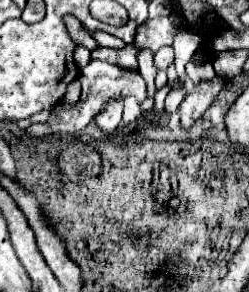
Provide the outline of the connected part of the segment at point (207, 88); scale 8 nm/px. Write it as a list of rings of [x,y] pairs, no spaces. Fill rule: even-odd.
[[[215,78],[215,80],[203,80],[199,82],[181,102],[179,110],[181,110],[181,126],[189,128],[197,118],[201,118],[205,114],[205,110],[209,108],[209,104],[215,100],[215,96],[219,94],[219,90],[223,88],[225,78]]]

